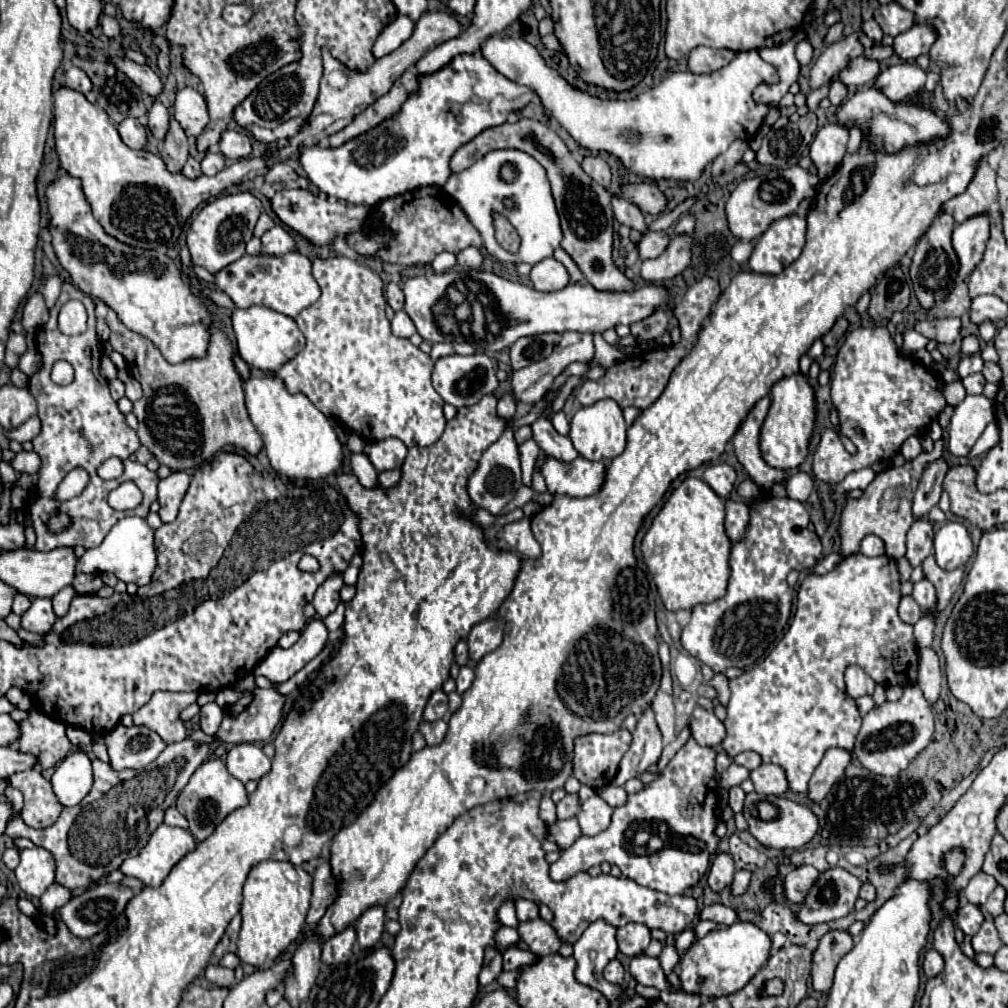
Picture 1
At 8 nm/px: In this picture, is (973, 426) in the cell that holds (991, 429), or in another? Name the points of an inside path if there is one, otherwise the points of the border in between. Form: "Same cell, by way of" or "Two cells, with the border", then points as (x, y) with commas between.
Two cells, with the border (967, 456), (978, 441), (978, 438), (982, 435), (982, 432), (986, 429), (986, 426), (990, 422), (995, 421)

